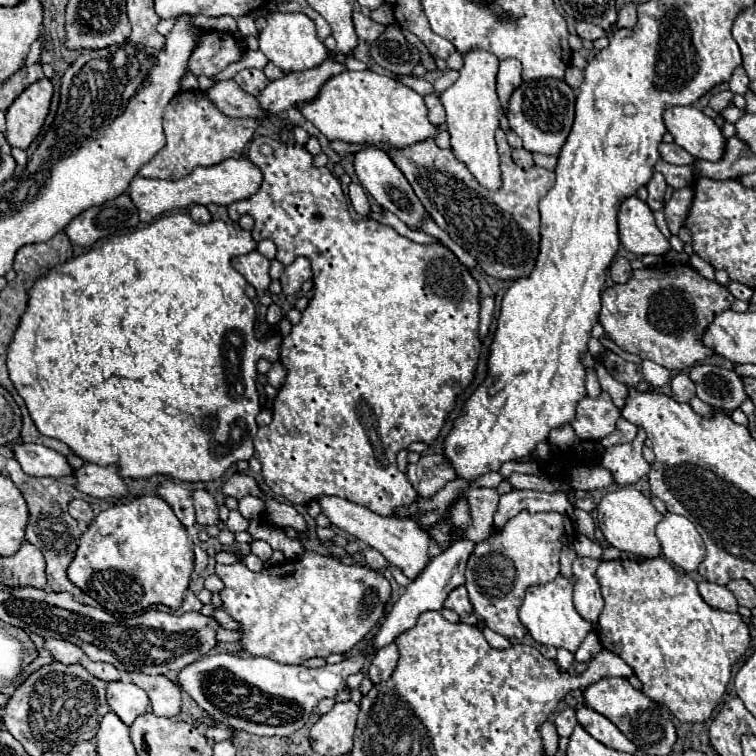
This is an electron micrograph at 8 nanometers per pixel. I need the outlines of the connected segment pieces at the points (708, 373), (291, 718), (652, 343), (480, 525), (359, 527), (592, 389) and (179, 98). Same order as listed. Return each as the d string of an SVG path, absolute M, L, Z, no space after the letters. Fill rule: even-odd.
M699 364L691 368L689 378L697 386L697 398L715 408L723 408L725 412L733 412L747 400L743 382L733 370L713 364Z
M211 654L185 666L175 684L179 684L215 722L225 722L235 730L245 730L259 736L289 736L309 720L309 714L323 698L335 698L351 674L357 674L365 658L351 656L339 664L325 664L323 668L287 666L269 658Z
M677 264L677 272L667 274L665 270L657 272L651 268L643 270L633 270L629 282L625 284L613 284L601 294L601 316L599 322L605 328L605 336L613 340L621 350L637 354L641 358L653 360L669 370L685 370L691 368L693 364L709 358L715 350L707 348L701 338L707 330L707 326L719 316L723 310L731 306L731 292L711 280L705 280L701 274L697 274L691 266L687 264Z
M467 488L463 496L469 502L469 512L473 518L473 524L465 530L459 530L457 534L461 538L481 542L499 530L493 526L493 516L497 512L497 502L499 502L499 492L495 488Z
M321 496L317 498L323 514L331 520L331 524L335 524L337 528L353 534L355 538L363 540L365 544L369 544L371 548L379 550L385 560L399 568L407 578L417 578L421 574L421 570L427 566L429 562L429 534L425 530L421 530L421 526L431 526L433 522L441 520L441 516L437 516L437 512L425 512L421 518L417 520L401 520L395 522L393 516L379 516L375 512L371 512L365 506L359 506L355 502L349 502L345 498L339 496Z
M589 368L589 370L587 370L587 394L589 394L591 398L595 398L595 396L599 396L599 392L601 392L601 386L599 386L599 382L597 382L595 370Z
M201 90L179 92L167 104L163 114L163 130L167 136L167 144L155 154L151 162L147 162L139 170L139 176L181 180L191 174L197 166L213 166L227 158L239 158L249 140L253 138L255 128L255 118L229 118L221 114Z

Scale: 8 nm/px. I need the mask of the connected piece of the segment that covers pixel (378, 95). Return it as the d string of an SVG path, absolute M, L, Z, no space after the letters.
M345 70L329 78L323 84L319 96L301 108L301 114L313 122L329 140L341 140L347 144L383 142L399 150L439 134L439 126L429 122L427 112L429 110L423 102L423 96L401 84L397 78L377 74L373 70Z

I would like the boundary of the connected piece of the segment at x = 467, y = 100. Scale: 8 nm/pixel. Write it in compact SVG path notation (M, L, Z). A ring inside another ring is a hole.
M473 50L465 54L465 66L459 70L459 80L439 94L439 100L447 112L445 128L451 136L451 150L459 162L463 162L469 172L477 178L481 186L487 190L501 188L501 172L499 172L499 154L495 146L495 130L499 128L501 104L495 92L495 76L497 76L499 60L485 52Z

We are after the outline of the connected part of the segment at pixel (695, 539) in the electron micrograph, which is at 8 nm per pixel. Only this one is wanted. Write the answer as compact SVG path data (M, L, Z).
M665 514L657 524L657 538L661 542L663 556L683 572L697 570L705 558L703 540L685 516Z

